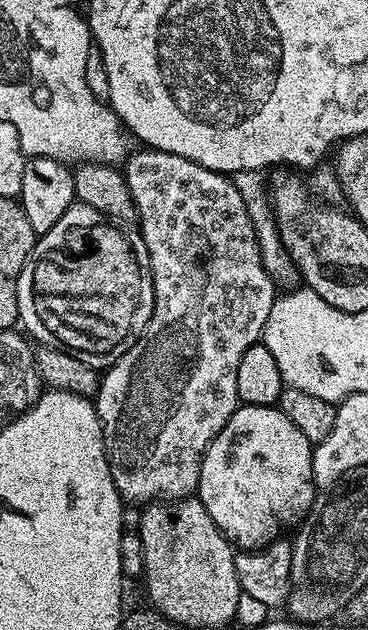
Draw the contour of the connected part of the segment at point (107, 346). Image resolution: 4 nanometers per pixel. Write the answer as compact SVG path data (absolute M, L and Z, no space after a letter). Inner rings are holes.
M75 201L62 212L62 220L50 232L37 237L36 247L18 276L16 295L19 325L24 325L23 329L40 346L66 352L74 360L82 360L82 364L107 368L140 339L154 312L154 280L143 236L135 229L128 229L132 228L113 224L98 208Z

